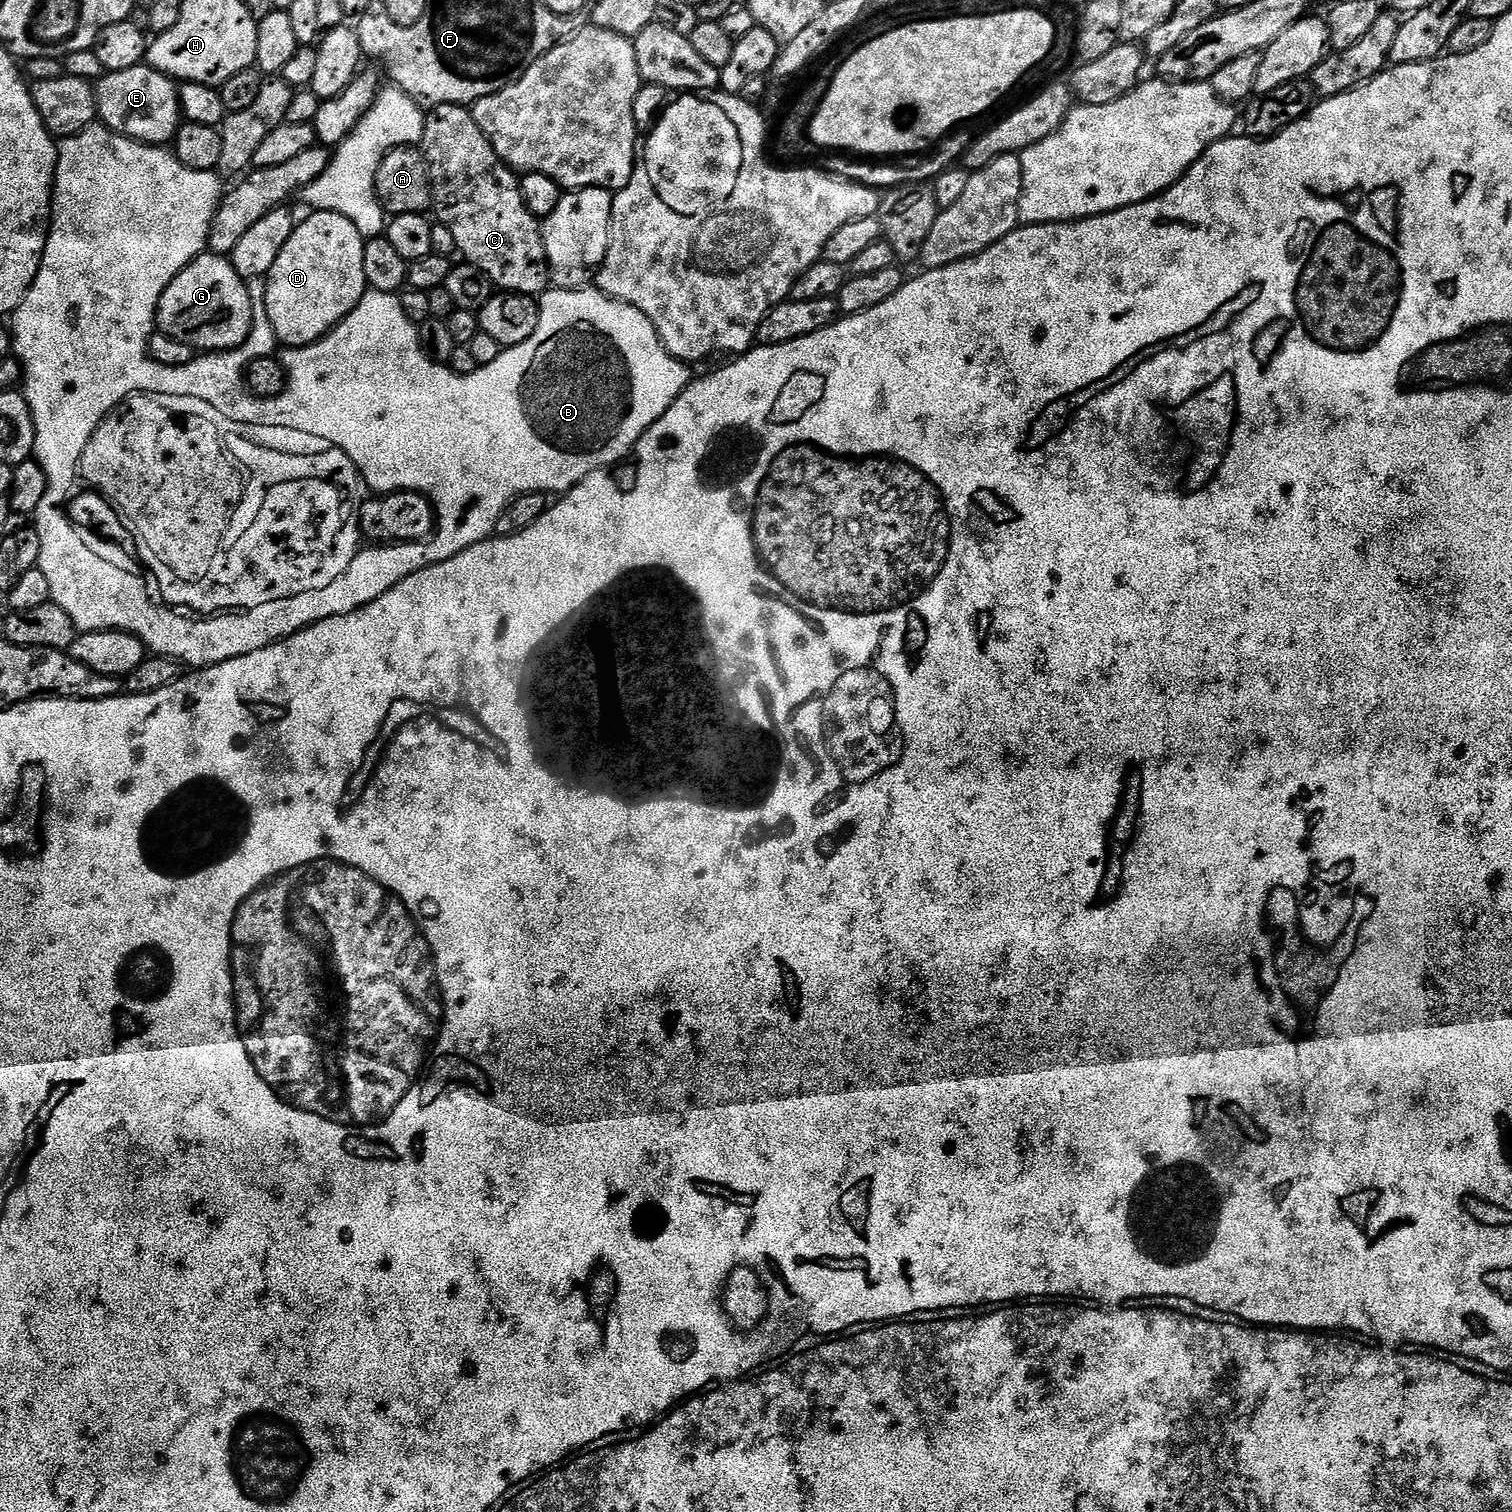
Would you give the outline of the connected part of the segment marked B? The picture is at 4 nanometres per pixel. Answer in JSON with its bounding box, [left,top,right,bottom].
[10,126,690,670]

